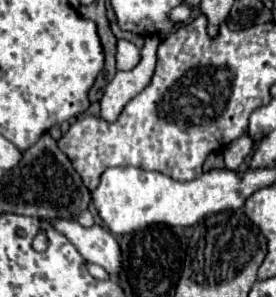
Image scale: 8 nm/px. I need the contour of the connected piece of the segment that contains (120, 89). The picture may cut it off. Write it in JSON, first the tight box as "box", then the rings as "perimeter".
{"box":[100,35,160,123],"perimeter":[[[156,35],[146,37],[142,47],[142,59],[132,71],[118,71],[116,77],[108,83],[104,97],[100,101],[100,115],[108,123],[116,121],[128,101],[132,101],[140,91],[148,87],[152,81],[152,73],[156,67],[156,47],[160,39]]]}

